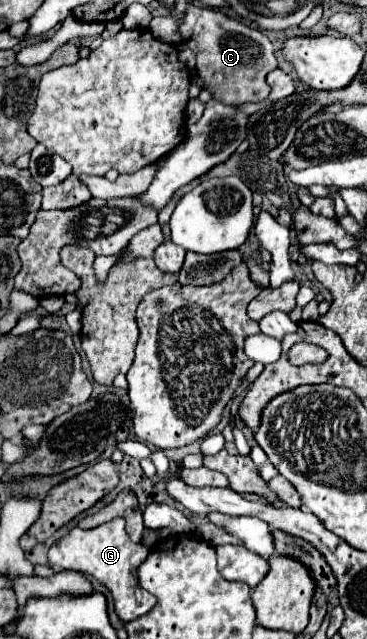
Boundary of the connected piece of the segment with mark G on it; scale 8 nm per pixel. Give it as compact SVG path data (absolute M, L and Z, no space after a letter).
M115 518L111 522L105 522L89 530L81 530L79 526L75 526L61 540L57 540L47 552L47 560L53 570L59 570L59 568L79 570L103 582L113 594L115 612L123 622L131 622L149 614L153 606L157 604L155 596L149 594L145 588L141 588L137 582L137 566L141 566L147 556L149 556L149 548L145 544L141 542L137 544L129 540L123 518Z

